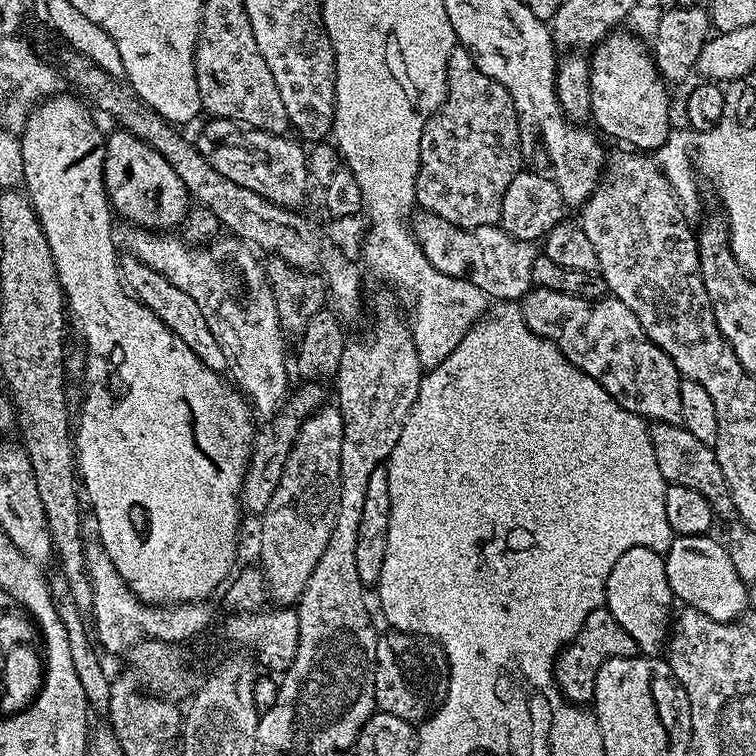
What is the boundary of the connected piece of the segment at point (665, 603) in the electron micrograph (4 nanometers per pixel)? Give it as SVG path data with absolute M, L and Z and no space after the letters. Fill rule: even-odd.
M634 546L614 562L614 570L608 575L606 607L614 618L634 638L637 649L643 655L659 657L665 651L673 619L674 597L666 578L664 556L646 546Z

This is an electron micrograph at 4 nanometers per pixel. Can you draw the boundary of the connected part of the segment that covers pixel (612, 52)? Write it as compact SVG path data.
M622 30L609 32L590 52L591 123L605 137L613 136L629 149L658 150L668 143L670 135L668 129L670 88L661 78L660 71L656 69L656 62L645 41L631 31L630 33L620 31Z

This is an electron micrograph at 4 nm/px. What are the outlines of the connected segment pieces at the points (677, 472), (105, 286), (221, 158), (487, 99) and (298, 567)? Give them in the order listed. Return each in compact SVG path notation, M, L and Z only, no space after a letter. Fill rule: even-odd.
M653 423L648 429L650 442L654 446L654 462L658 462L658 470L662 470L662 478L668 484L677 484L690 490L698 490L706 502L710 502L713 513L724 520L736 516L736 507L728 492L728 483L722 474L722 466L718 466L718 458L713 445L698 442L690 430L674 424Z
M52 94L40 101L24 123L23 132L18 139L22 150L22 166L24 167L24 183L26 195L36 210L42 230L46 234L46 242L50 242L50 254L54 258L54 266L58 274L58 282L64 291L64 302L69 317L76 319L78 327L84 331L84 344L88 353L84 360L84 380L88 389L84 392L84 405L80 408L80 421L74 424L74 447L76 449L76 466L79 479L82 481L82 492L92 503L92 512L96 515L96 528L100 531L98 543L110 554L110 562L114 562L114 570L122 574L122 578L130 586L130 590L146 604L167 606L169 604L188 604L192 600L207 601L208 595L219 589L233 575L232 563L236 560L236 539L240 536L240 487L252 458L252 445L257 435L252 425L254 413L244 398L244 393L237 390L221 373L210 370L172 331L160 321L146 305L136 299L120 278L120 260L116 256L116 240L112 237L112 220L114 213L108 202L108 191L104 188L104 142L105 133L100 133L92 116L72 96Z
M234 120L207 121L209 124L200 132L198 147L202 158L230 182L262 194L279 208L299 209L304 195L308 192L310 177L308 174L308 154L305 145L299 139L288 134L273 134L257 128L246 128Z
M457 47L448 63L448 92L440 109L426 122L420 143L420 169L416 179L416 204L425 212L438 214L459 228L499 225L502 198L506 186L522 170L520 164L522 129L514 106L514 98L494 78L478 70L476 59L467 48Z
M325 406L313 412L311 416L307 416L284 463L278 490L274 490L274 498L270 498L266 510L259 517L260 561L258 564L268 584L268 594L273 605L292 606L299 601L306 590L306 584L310 582L310 574L314 574L314 566L318 566L318 558L322 558L322 550L326 550L326 542L330 542L330 534L334 530L334 518L338 518L343 433L344 419L339 407Z

